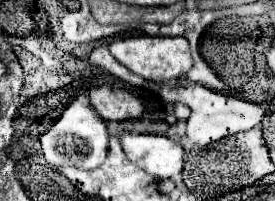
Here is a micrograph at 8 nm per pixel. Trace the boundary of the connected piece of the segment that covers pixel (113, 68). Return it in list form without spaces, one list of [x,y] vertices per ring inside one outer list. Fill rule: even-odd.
[[[103,45],[97,47],[97,49],[93,49],[93,53],[89,55],[89,62],[111,73],[111,75],[119,77],[121,81],[127,81],[127,83],[135,85],[135,87],[141,87],[141,85],[145,83],[145,79],[141,79],[139,75],[131,73],[125,65],[121,65],[121,63],[111,55],[111,51],[109,51],[107,47],[103,47]]]

